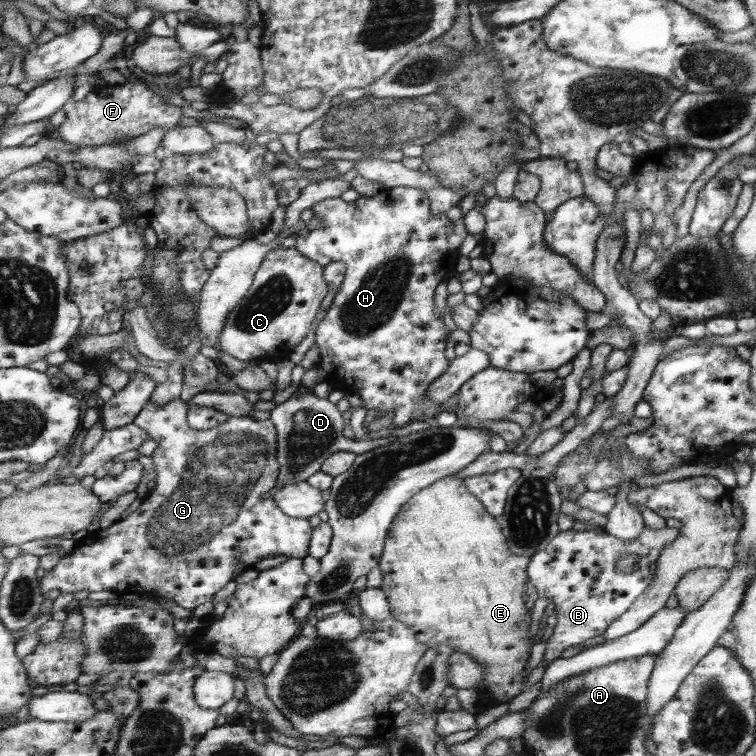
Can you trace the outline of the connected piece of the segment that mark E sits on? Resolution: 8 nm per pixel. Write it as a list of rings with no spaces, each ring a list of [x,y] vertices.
[[[451,476],[450,478],[437,480],[434,485],[417,492],[404,504],[402,510],[391,524],[390,537],[386,540],[383,554],[378,560],[378,565],[383,574],[379,587],[386,593],[389,600],[391,617],[411,626],[416,638],[419,638],[420,642],[428,646],[428,649],[440,644],[450,645],[454,651],[462,652],[472,657],[472,660],[478,661],[480,666],[484,667],[484,680],[481,680],[480,684],[474,688],[473,700],[475,707],[473,711],[476,716],[483,713],[488,706],[502,702],[508,703],[514,696],[517,697],[522,693],[524,682],[526,682],[524,670],[526,670],[528,656],[530,656],[530,630],[528,628],[530,628],[531,614],[528,613],[528,608],[524,606],[524,590],[526,590],[526,580],[529,580],[529,578],[526,576],[524,568],[528,568],[528,563],[531,560],[525,556],[516,556],[508,550],[507,538],[504,536],[497,519],[487,511],[479,497],[467,488],[462,477]]]

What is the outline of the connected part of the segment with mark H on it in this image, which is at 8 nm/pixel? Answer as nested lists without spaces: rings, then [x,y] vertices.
[[[406,187],[384,188],[377,196],[360,196],[354,202],[327,199],[311,207],[307,217],[313,216],[322,219],[322,226],[296,234],[293,247],[322,266],[342,262],[346,268],[342,285],[315,331],[320,357],[316,366],[324,370],[326,381],[335,390],[358,394],[366,410],[377,409],[378,418],[393,410],[395,426],[406,426],[421,416],[434,418],[441,405],[431,402],[428,388],[445,374],[451,362],[444,356],[448,338],[444,322],[434,312],[432,296],[434,288],[442,280],[447,282],[450,272],[454,274],[460,258],[458,246],[469,233],[466,225],[462,219],[450,222],[446,213],[432,214],[426,194]]]

